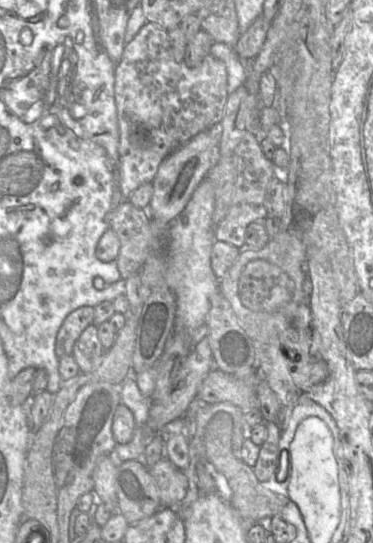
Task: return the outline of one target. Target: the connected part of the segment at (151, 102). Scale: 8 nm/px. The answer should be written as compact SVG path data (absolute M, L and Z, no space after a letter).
M147 22L126 44L115 69L115 104L120 133L119 159L121 192L125 199L140 186L151 183L160 164L175 150L196 135L217 128L222 120L229 96L228 73L225 64L209 54L200 65L189 67L175 58L168 30Z

